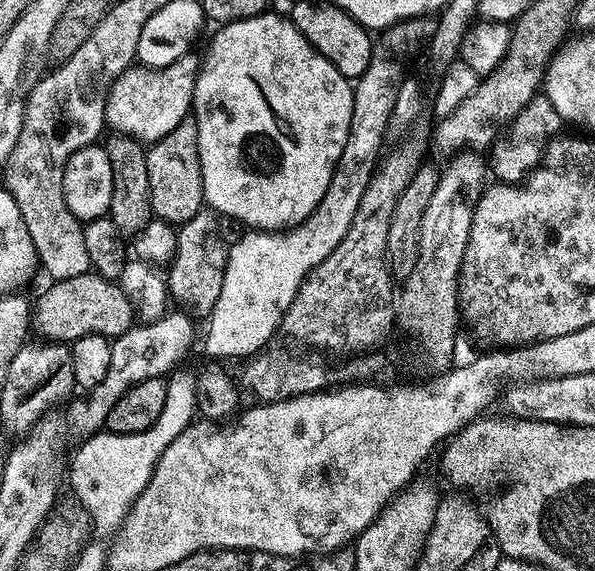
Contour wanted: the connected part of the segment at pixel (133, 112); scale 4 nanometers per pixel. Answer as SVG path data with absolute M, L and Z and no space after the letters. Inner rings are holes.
M188 53L168 67L132 65L111 87L107 98L106 126L112 132L132 135L144 145L156 143L165 133L173 133L181 121L192 114L193 89L197 85L200 56Z

